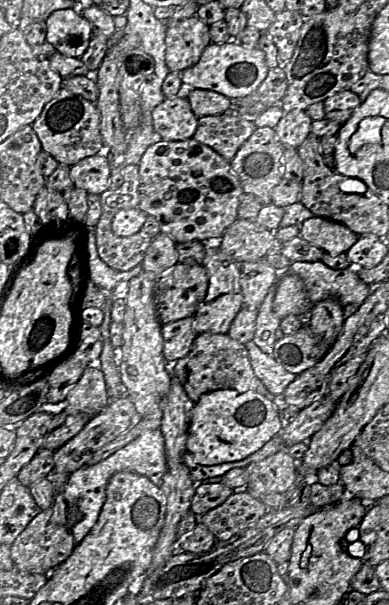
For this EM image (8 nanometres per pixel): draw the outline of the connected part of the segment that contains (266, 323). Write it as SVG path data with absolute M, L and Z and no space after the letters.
M276 286L269 289L262 304L258 309L255 333L252 341L266 354L273 356L274 344L277 341L275 331L278 329L281 319L273 311L273 301L276 294Z

